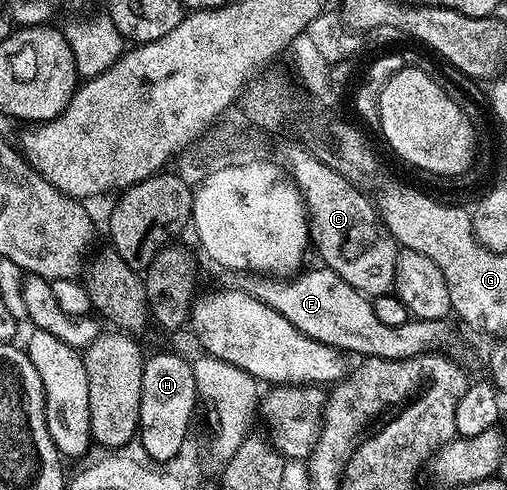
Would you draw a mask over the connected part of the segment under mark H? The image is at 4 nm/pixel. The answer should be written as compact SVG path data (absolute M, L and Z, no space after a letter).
M172 352L149 355L142 370L142 402L140 403L140 427L138 439L149 458L164 463L179 455L189 439L188 427L198 408L194 370L191 363Z

